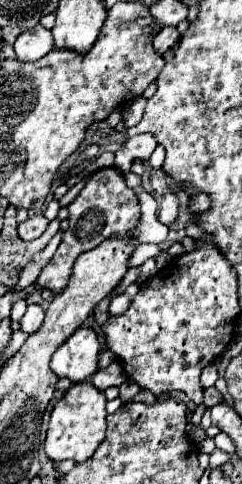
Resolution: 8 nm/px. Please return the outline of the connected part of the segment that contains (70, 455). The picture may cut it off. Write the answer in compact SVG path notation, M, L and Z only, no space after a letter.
M79 382L69 388L69 392L57 402L57 406L51 412L49 430L45 438L45 452L53 462L59 460L75 460L83 462L95 454L99 444L103 442L107 422L105 422L105 394L97 390L89 382Z

